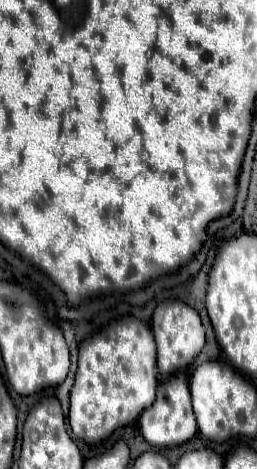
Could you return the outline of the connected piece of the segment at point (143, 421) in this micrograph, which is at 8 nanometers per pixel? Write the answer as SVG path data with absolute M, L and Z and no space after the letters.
M173 374L157 388L157 400L145 408L139 418L139 430L151 446L179 446L191 440L197 432L197 420L193 418L193 406L189 402L189 380L185 374Z

